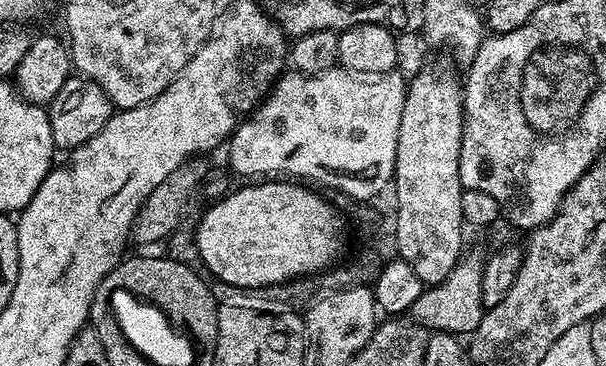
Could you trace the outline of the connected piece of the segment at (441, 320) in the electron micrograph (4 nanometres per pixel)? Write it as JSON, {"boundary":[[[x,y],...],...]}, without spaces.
{"boundary":[[[466,251],[457,261],[455,270],[443,282],[428,285],[409,307],[408,315],[429,332],[452,332],[461,338],[479,326],[486,309],[483,306],[483,256]]]}

